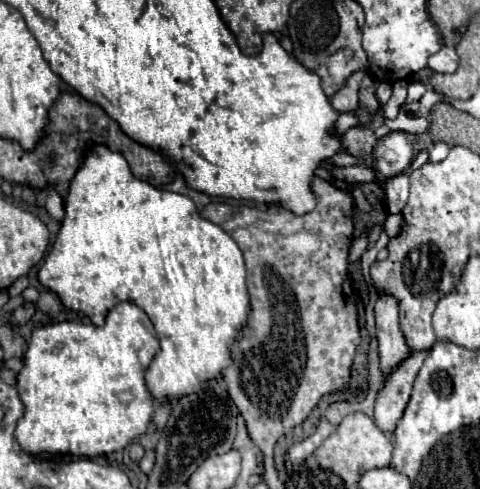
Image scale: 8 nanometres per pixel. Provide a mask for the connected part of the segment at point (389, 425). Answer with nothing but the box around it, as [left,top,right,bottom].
[374,351,428,435]

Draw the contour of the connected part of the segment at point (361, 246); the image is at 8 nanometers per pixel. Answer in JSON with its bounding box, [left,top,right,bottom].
[348,233,368,263]

